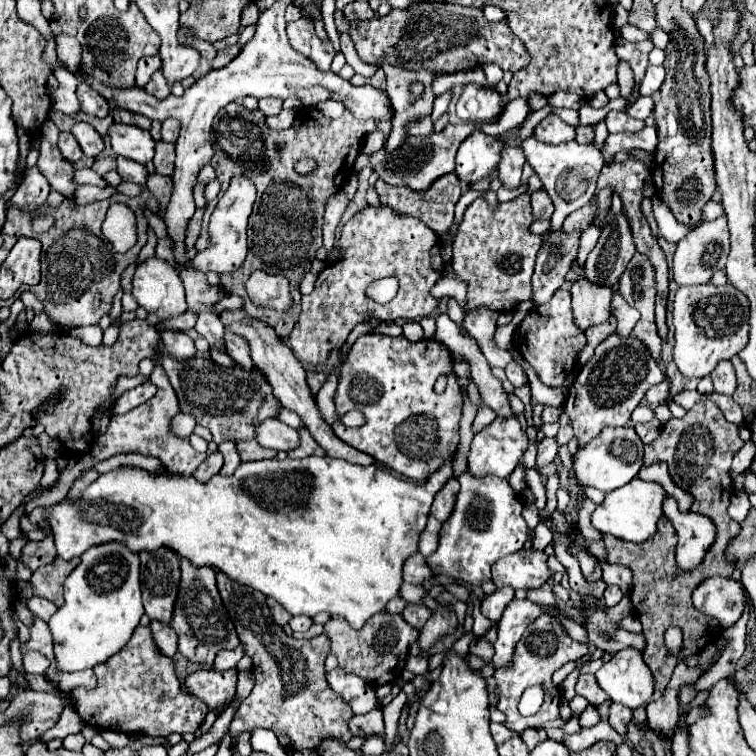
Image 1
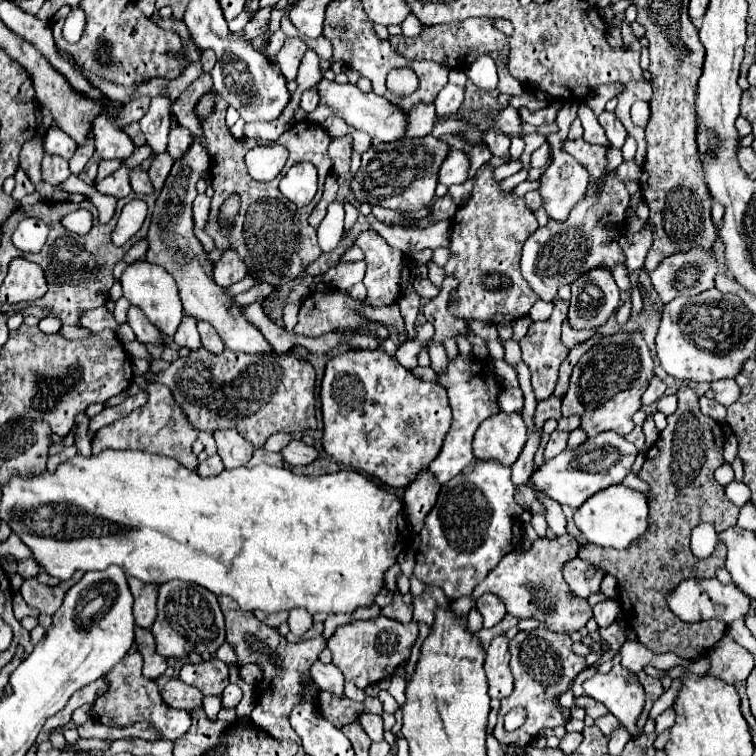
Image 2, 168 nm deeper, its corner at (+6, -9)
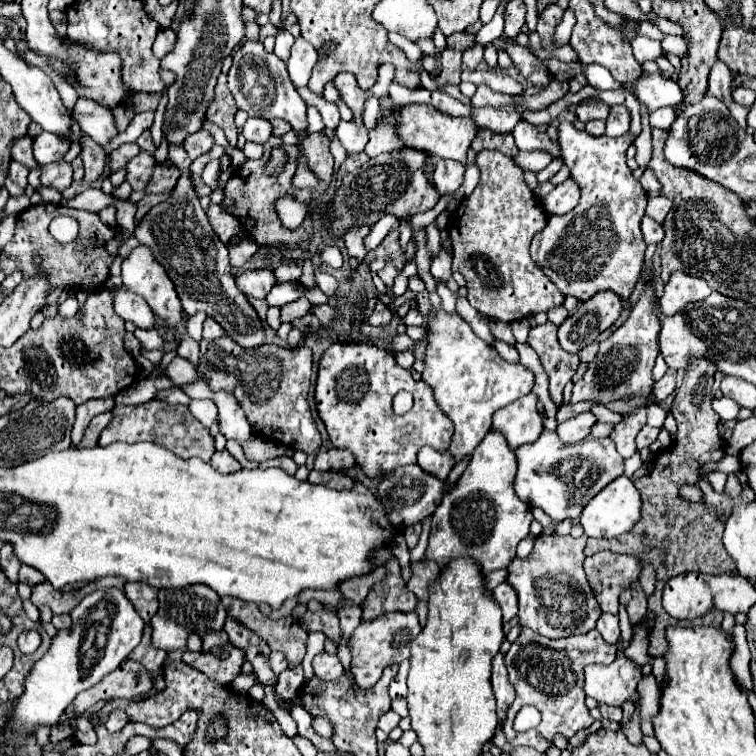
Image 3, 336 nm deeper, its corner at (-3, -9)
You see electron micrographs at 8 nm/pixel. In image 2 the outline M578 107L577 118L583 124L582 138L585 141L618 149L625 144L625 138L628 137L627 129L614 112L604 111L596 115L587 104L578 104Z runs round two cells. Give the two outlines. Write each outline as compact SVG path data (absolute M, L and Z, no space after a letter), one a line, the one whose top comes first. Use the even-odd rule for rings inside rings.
M578 104L578 107L577 118L581 120L584 131L582 138L584 138L585 141L590 142L590 144L609 146L610 143L605 135L605 131L603 131L603 128L598 122L598 115L596 115L592 108L589 108L589 105L587 104Z
M604 111L598 114L599 124L605 131L609 140L609 147L620 149L625 144L625 138L628 137L627 129L623 127L614 112Z

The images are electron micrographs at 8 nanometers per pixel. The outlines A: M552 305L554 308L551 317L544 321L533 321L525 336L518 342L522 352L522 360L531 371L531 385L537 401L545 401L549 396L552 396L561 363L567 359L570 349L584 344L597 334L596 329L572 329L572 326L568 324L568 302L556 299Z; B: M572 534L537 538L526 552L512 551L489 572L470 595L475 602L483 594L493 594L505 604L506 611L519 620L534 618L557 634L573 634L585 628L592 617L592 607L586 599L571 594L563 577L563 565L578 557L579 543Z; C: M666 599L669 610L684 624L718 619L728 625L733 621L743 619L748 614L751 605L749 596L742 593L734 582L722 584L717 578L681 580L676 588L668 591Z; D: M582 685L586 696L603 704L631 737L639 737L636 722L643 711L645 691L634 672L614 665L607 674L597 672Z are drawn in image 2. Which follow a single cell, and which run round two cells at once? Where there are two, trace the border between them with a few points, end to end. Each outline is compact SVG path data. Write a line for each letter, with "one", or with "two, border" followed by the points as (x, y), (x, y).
A: two, border (567, 321), (561, 326), (560, 340), (569, 349)
B: one
C: one
D: one

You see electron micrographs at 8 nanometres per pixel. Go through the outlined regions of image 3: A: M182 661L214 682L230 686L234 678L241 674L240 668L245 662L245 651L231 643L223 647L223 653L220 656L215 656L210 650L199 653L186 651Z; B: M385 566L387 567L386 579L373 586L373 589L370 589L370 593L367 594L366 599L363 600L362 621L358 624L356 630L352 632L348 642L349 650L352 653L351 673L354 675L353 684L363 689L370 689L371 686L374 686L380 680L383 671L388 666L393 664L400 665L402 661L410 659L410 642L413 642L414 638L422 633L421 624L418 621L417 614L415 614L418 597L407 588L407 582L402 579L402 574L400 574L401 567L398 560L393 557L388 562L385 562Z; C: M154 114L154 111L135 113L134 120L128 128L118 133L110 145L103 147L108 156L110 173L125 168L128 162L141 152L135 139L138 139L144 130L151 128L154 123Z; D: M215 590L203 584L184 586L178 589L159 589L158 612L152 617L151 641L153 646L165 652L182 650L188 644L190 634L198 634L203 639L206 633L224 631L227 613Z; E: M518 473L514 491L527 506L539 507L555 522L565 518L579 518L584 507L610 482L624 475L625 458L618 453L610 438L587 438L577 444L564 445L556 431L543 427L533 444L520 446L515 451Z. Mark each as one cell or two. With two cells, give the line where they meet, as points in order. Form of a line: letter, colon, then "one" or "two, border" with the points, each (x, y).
A: one
B: two, border (414, 613), (392, 611), (379, 615), (374, 619), (362, 619)
C: two, border (134, 143), (122, 143), (107, 155)
D: one
E: one

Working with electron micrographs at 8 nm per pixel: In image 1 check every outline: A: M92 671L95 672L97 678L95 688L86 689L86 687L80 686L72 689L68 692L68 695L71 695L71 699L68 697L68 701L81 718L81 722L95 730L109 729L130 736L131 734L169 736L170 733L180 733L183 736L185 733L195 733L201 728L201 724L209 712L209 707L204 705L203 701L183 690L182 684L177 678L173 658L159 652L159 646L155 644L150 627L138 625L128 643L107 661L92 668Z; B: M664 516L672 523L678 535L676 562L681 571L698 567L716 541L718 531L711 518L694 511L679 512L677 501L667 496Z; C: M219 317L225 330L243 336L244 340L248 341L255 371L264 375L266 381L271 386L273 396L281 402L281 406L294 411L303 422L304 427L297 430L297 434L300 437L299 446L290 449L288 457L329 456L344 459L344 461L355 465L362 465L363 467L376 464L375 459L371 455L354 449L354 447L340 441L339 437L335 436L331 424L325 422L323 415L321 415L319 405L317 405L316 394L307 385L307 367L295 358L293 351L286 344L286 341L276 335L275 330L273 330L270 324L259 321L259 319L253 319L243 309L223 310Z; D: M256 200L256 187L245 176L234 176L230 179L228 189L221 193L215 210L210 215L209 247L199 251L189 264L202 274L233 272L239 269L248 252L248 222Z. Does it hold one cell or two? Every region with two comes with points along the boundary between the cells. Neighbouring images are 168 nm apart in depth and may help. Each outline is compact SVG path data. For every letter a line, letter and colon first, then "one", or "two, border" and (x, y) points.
A: one
B: one
C: two, border (304, 425), (312, 439), (326, 455)
D: one

